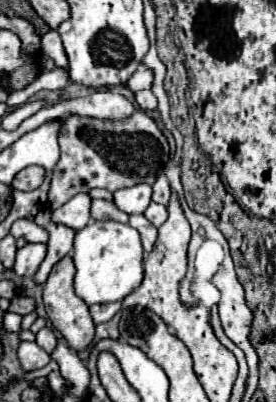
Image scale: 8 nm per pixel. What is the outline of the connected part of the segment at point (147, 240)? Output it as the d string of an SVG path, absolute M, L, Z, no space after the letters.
M131 215L129 219L129 225L135 227L141 235L141 241L143 241L143 249L145 253L151 253L155 241L157 241L157 227L153 227L143 215Z

